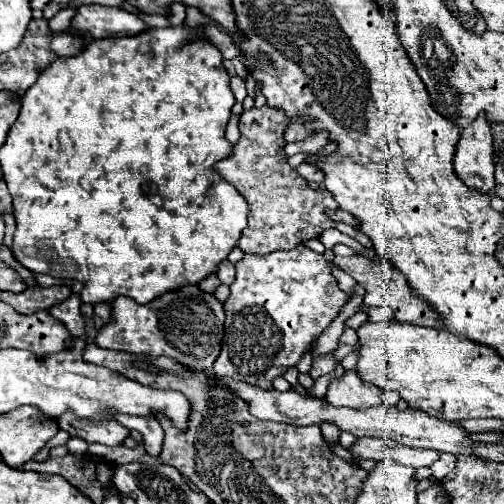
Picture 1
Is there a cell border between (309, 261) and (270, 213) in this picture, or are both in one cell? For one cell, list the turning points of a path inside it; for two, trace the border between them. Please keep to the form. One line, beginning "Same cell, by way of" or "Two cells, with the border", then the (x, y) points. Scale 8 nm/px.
Two cells, with the border (244, 253), (267, 255), (271, 252), (276, 252), (277, 250), (292, 250), (293, 248), (299, 246), (299, 244), (302, 244)

